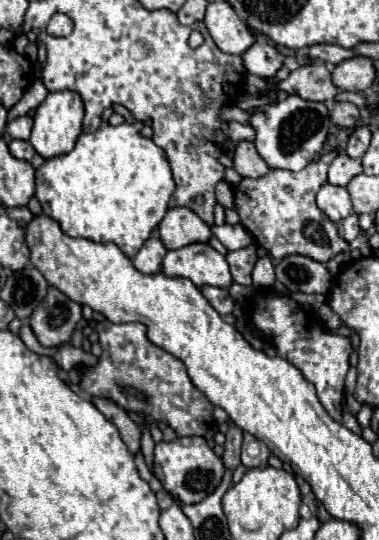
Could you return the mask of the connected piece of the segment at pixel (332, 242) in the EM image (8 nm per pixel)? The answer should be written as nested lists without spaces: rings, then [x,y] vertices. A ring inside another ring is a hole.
[[[336,152],[324,154],[300,172],[270,170],[266,176],[256,180],[242,178],[242,182],[234,188],[236,212],[242,224],[250,234],[254,234],[256,244],[270,256],[280,260],[290,254],[302,254],[326,264],[336,254],[348,252],[348,242],[338,236],[336,224],[316,206],[316,192],[328,182],[328,168],[334,156]]]

